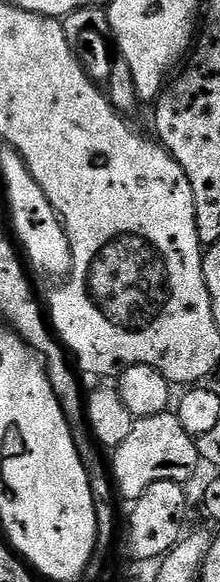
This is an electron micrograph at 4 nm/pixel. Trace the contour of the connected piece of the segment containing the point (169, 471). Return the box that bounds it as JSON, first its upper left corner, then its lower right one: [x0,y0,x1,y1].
[111,412,202,500]

